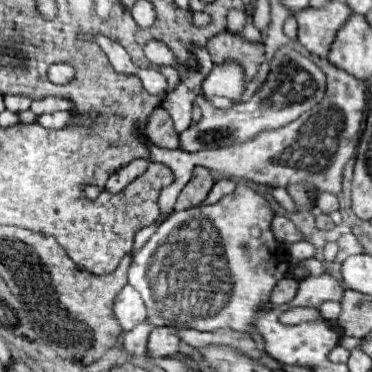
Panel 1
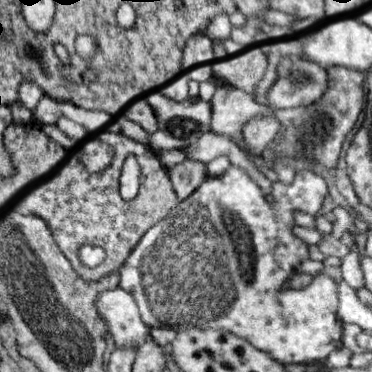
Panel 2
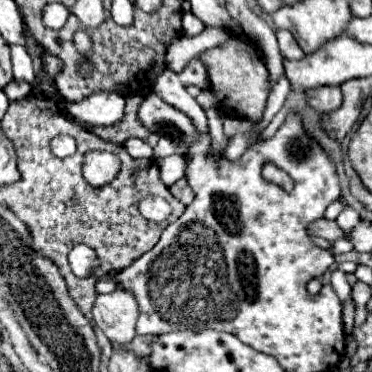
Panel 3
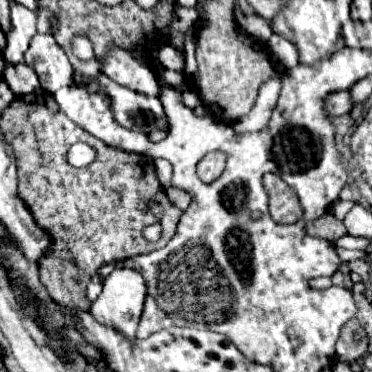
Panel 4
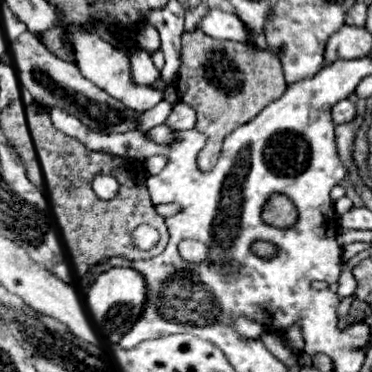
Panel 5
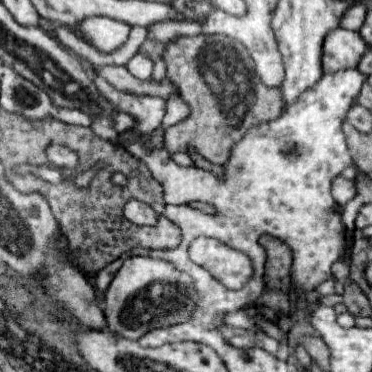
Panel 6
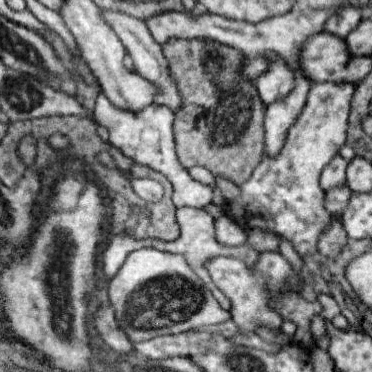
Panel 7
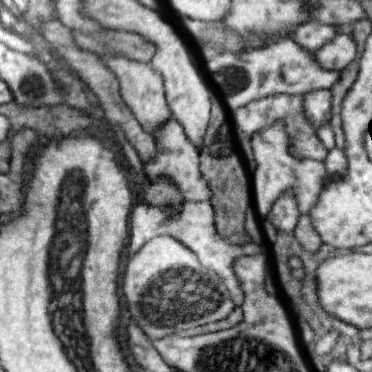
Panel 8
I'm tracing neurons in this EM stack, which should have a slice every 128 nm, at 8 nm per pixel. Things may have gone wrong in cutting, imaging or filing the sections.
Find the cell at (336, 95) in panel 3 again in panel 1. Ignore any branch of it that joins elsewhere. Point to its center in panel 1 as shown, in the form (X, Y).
(296, 84)

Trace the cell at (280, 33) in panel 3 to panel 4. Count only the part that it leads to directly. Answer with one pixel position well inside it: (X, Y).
(284, 49)

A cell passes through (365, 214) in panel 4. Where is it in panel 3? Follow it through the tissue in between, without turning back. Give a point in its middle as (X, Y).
(366, 237)

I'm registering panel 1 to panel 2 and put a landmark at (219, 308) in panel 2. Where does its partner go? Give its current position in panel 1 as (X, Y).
(221, 312)

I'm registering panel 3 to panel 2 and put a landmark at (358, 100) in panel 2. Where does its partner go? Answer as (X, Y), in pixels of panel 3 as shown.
(362, 108)

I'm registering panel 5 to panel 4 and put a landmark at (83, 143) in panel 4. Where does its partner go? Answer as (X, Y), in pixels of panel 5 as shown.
(73, 147)

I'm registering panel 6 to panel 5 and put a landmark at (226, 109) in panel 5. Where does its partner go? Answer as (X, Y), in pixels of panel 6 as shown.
(232, 107)

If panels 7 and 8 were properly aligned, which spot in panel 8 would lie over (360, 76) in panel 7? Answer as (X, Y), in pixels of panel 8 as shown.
(348, 81)

